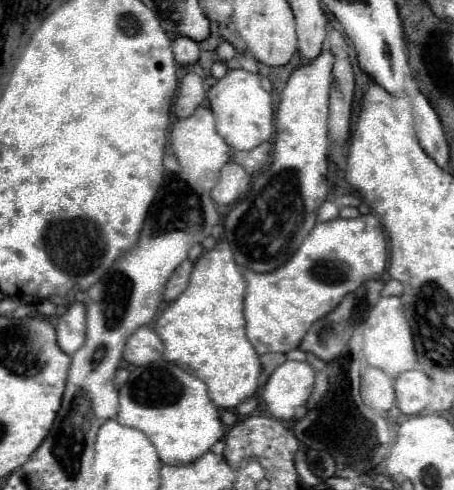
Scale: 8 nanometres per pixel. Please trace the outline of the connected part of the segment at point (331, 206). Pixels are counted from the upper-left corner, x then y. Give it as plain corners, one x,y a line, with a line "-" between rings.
325,201
325,203
319,207
319,211
317,211
317,219
319,219
319,221
331,221
331,219
335,219
337,215
339,215
339,205
333,203
333,201

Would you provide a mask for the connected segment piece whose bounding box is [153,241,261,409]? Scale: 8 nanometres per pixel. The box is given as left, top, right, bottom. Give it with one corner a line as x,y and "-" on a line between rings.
221,241
215,249
205,251
197,259
189,287
159,315
153,325
165,345
163,357
205,381
209,399
219,409
235,409
257,393
261,363
245,335
243,295
243,271
235,265
229,243

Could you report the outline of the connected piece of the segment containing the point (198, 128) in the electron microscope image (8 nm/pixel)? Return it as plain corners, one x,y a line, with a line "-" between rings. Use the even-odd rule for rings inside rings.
199,107
191,117
179,119
173,125
169,139
171,139
171,149
177,157
177,161
181,163
181,167
191,175
207,179
209,185
215,185
221,167
229,161
231,147
215,131
215,119
213,119
211,109
209,107

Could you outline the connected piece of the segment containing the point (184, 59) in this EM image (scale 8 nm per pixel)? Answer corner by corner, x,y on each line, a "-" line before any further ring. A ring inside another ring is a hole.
177,35
173,41
173,55
179,67
187,67
187,65
195,65
199,61
199,43

